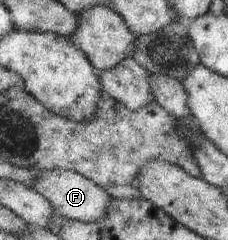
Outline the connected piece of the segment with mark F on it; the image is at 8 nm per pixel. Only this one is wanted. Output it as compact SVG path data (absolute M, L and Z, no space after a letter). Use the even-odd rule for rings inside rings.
M71 170L39 172L31 187L50 201L55 216L63 216L76 222L99 221L106 214L111 203L111 197L105 193L104 188Z

